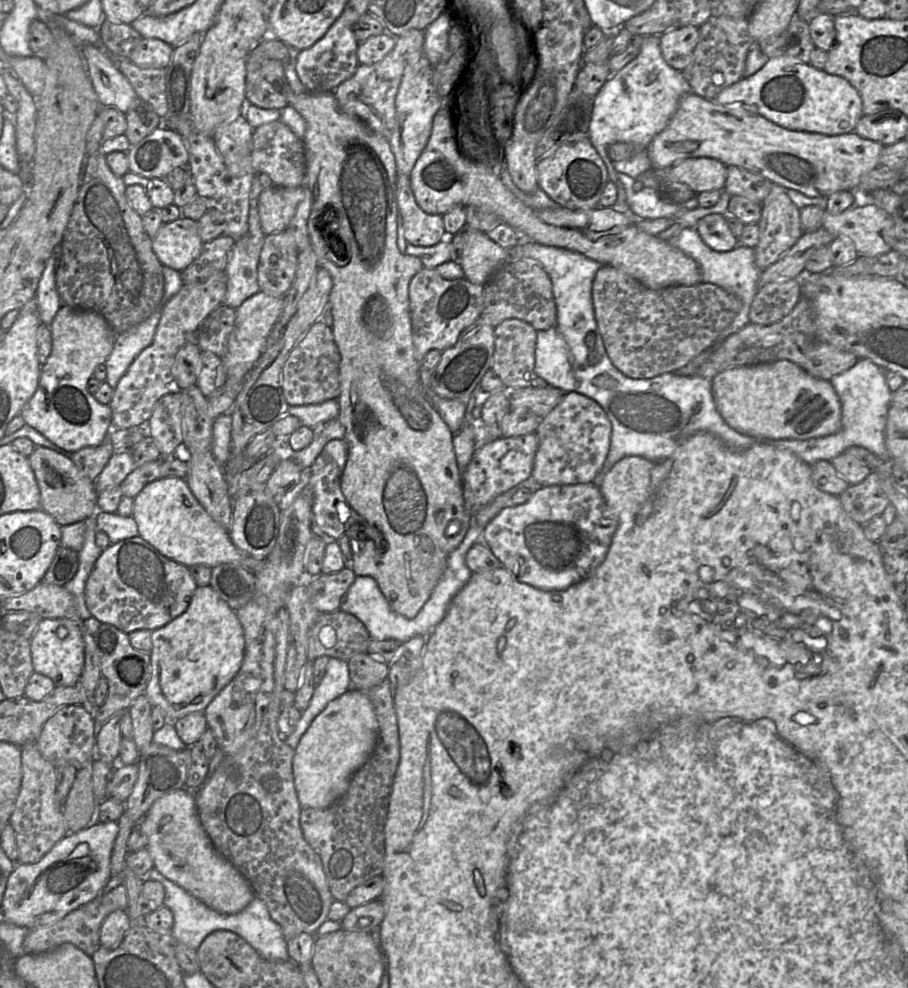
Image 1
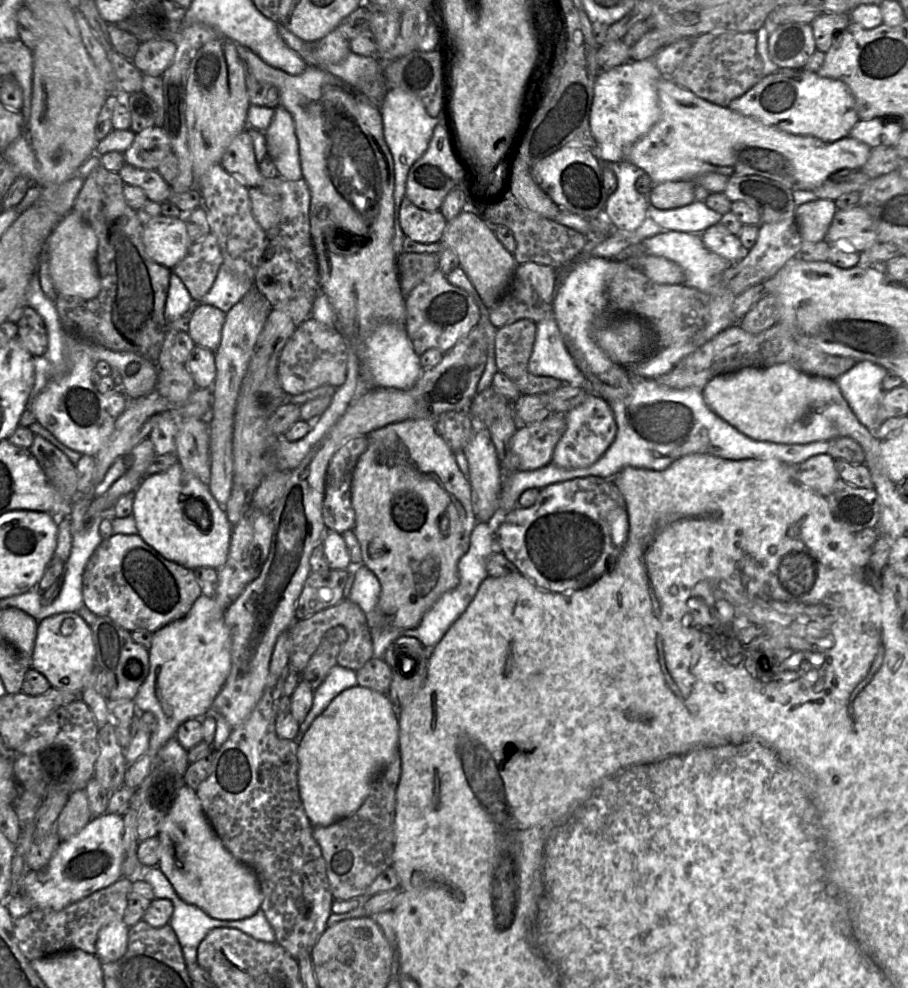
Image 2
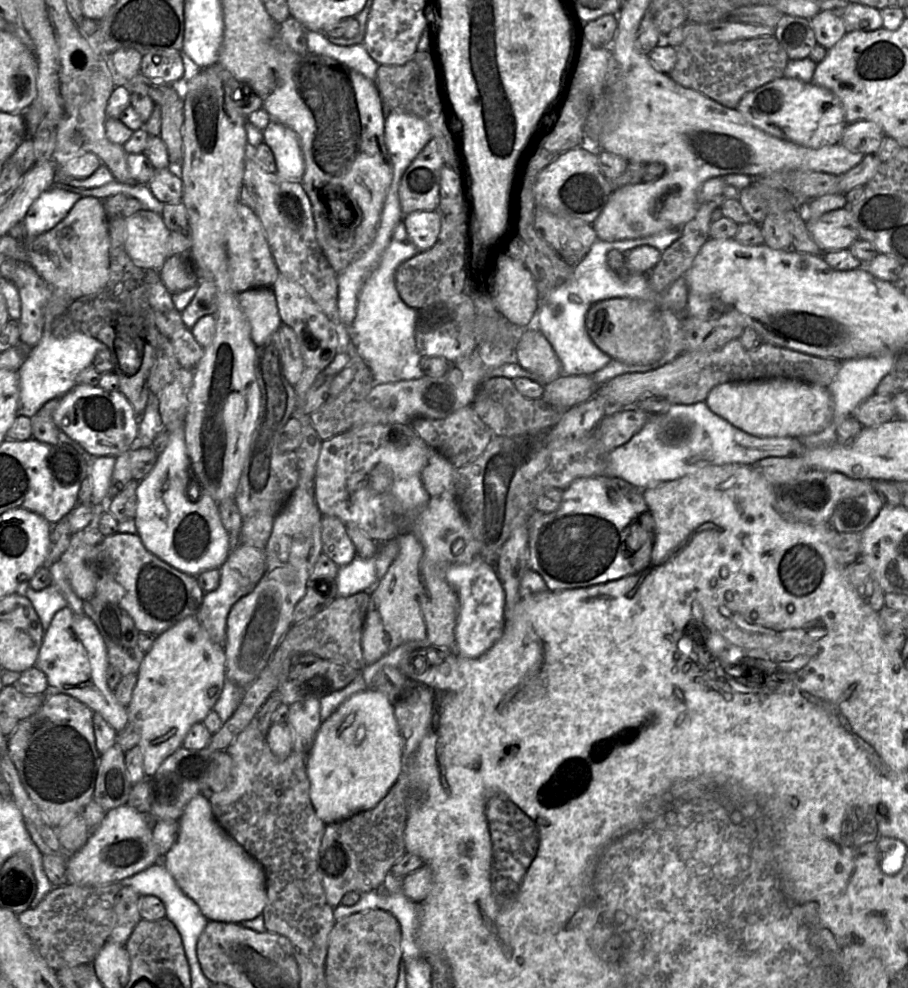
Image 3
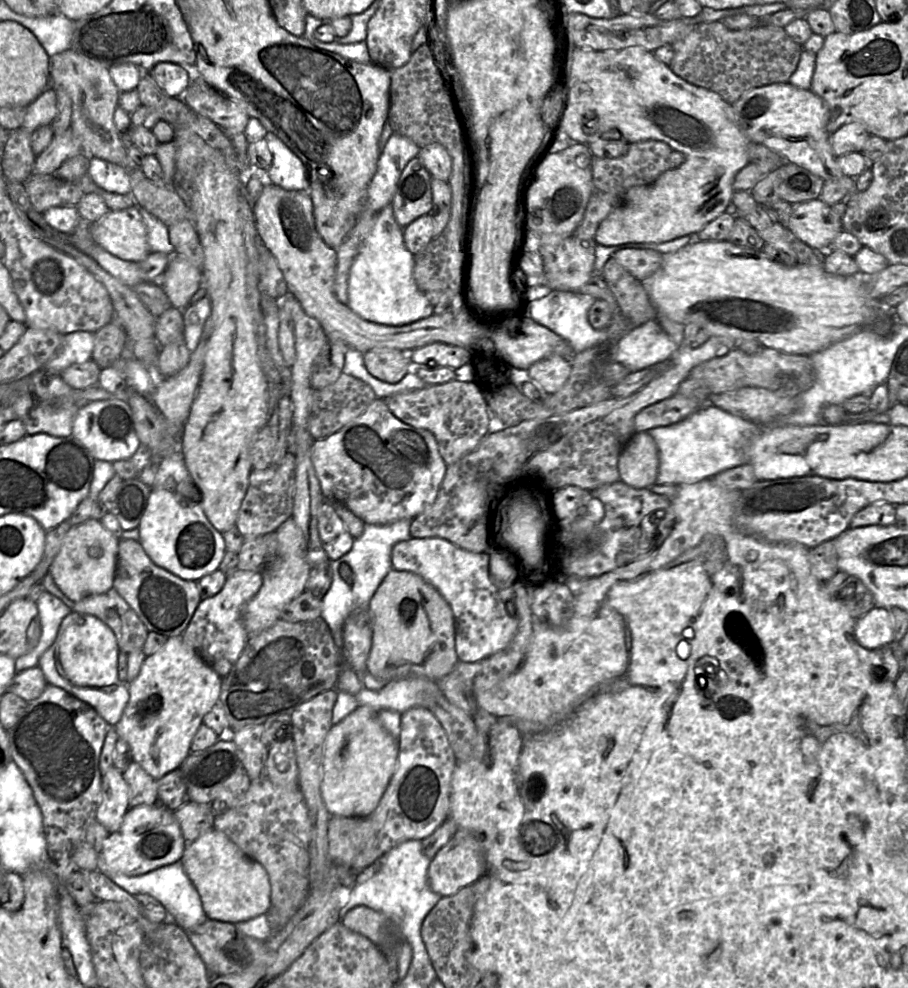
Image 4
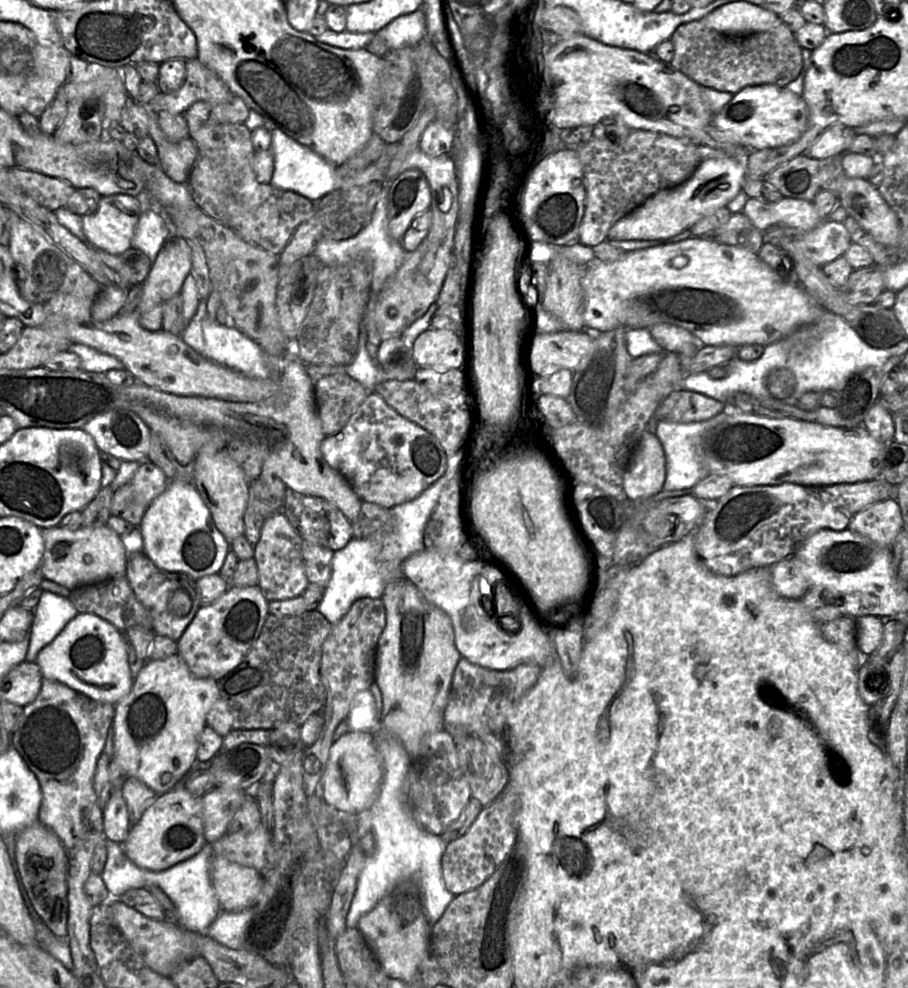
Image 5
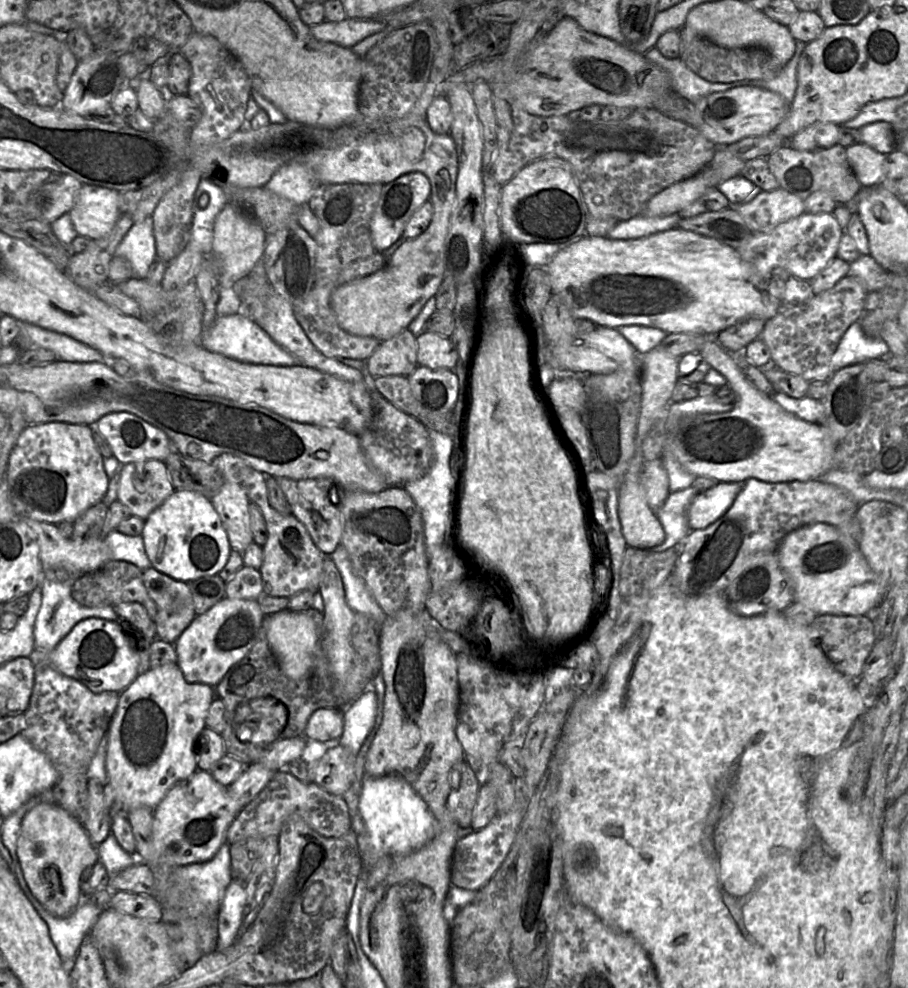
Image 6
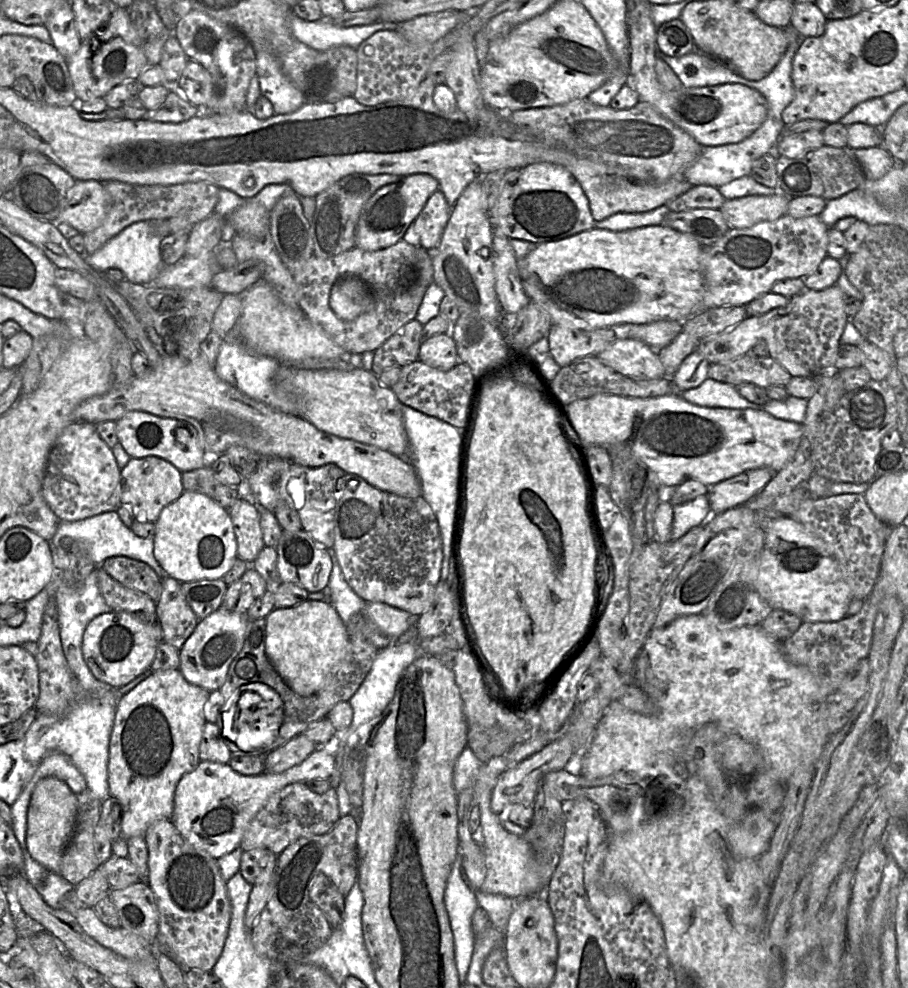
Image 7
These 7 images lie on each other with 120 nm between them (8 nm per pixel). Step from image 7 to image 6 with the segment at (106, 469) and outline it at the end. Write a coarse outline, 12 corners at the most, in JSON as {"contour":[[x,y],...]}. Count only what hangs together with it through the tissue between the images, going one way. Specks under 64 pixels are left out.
{"contour":[[30,424],[6,482],[19,516],[59,524],[109,484],[92,426]]}

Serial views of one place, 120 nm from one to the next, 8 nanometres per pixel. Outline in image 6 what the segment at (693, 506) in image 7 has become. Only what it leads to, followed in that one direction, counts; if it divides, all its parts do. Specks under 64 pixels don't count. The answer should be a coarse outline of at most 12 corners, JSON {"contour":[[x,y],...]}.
{"contour":[[674,492],[655,511],[665,538],[651,549],[682,545],[691,532],[687,510],[698,492]]}

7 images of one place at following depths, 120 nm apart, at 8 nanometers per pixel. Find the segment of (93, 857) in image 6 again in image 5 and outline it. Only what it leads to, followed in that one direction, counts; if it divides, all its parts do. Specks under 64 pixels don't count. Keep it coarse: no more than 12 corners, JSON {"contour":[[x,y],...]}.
{"contour":[[39,821],[15,859],[36,913],[67,937],[67,857]]}

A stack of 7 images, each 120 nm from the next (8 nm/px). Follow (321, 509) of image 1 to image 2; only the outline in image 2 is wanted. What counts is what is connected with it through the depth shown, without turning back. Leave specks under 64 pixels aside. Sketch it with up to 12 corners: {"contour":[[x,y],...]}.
{"contour":[[367,436],[351,438],[328,463],[322,503],[327,530],[356,524],[351,482]]}

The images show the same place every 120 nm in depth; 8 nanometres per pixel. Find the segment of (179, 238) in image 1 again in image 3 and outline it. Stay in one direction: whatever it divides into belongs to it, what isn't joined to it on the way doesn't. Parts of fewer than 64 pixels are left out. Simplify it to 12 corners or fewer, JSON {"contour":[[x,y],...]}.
{"contour":[[162,215],[125,218],[125,250],[135,265],[159,270],[171,231]]}

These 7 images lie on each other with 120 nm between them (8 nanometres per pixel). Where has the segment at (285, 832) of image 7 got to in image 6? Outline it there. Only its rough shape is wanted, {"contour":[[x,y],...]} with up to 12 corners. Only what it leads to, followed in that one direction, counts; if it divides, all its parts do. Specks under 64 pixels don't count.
{"contour":[[279,770],[226,842],[278,837],[301,816],[324,837],[351,826],[343,796]]}

